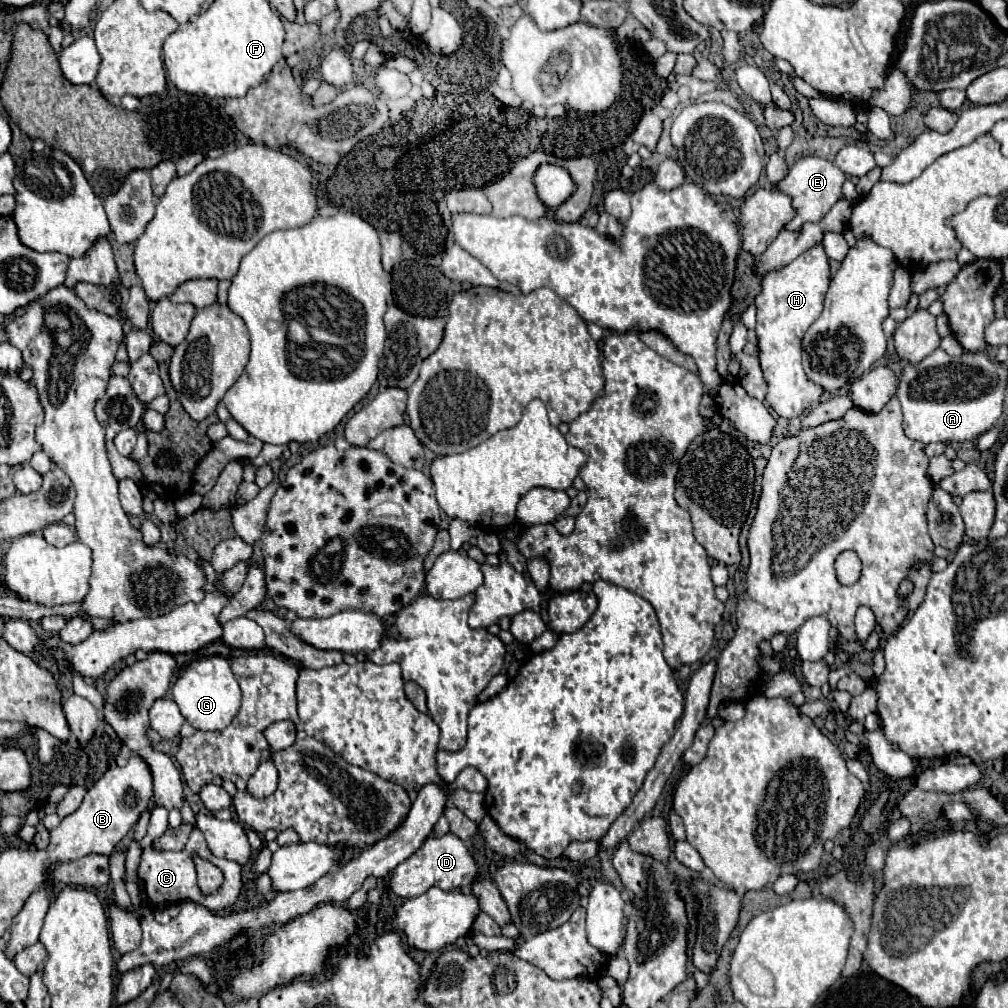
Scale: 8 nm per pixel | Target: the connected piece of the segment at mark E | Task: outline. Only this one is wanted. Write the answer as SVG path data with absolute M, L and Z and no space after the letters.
M806 156L798 160L788 176L776 186L780 192L792 196L792 204L796 206L796 216L792 222L788 222L788 230L798 230L804 222L818 222L840 198L842 198L842 184L846 180L846 174L836 168L832 162L820 158L820 156Z

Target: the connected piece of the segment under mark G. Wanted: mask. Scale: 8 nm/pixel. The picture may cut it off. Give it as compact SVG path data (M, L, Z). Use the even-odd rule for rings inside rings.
M208 656L190 662L186 670L176 678L172 696L186 722L196 730L224 730L240 712L242 702L240 686L224 656Z

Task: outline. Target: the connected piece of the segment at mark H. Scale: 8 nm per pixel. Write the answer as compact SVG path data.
M822 246L806 250L790 264L764 274L762 290L756 296L754 304L758 310L756 316L756 336L758 336L758 350L760 350L760 366L768 384L766 392L766 406L770 406L778 416L792 420L798 418L808 406L820 402L824 388L814 384L804 368L802 368L802 336L804 330L820 316L824 294L830 282L830 268L828 258Z

